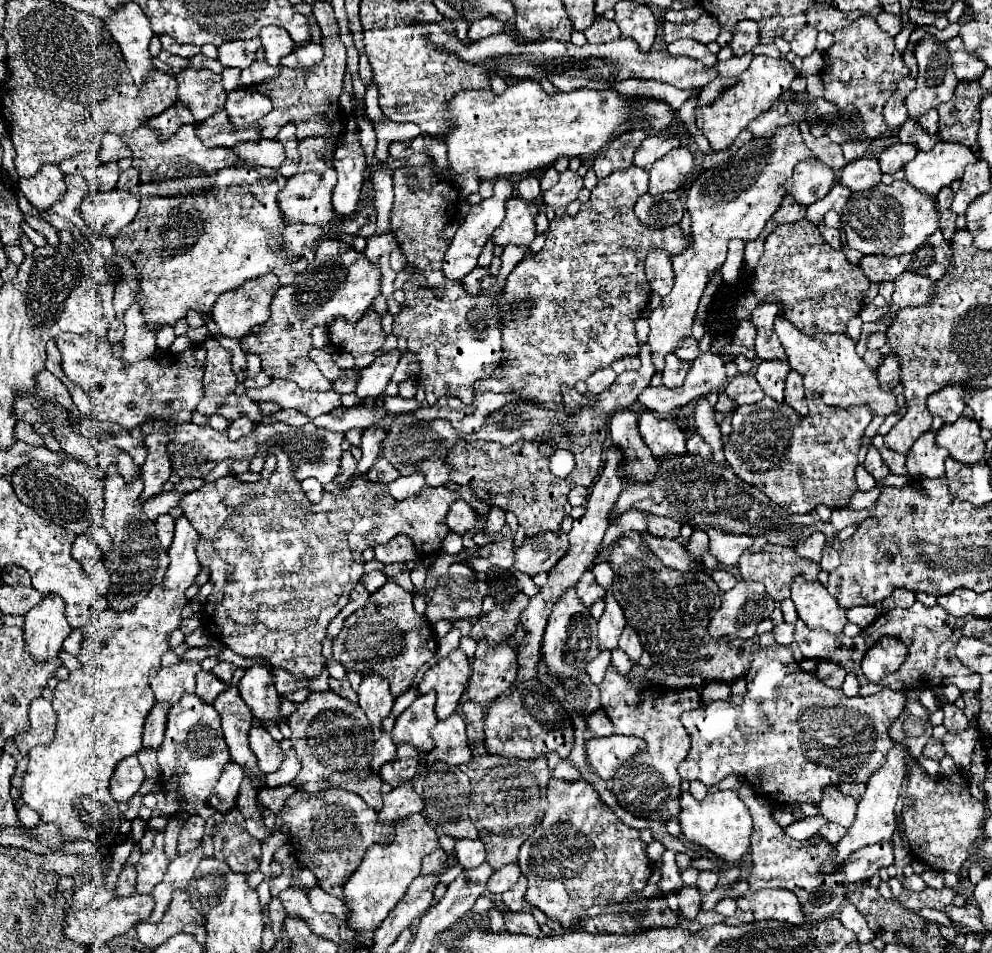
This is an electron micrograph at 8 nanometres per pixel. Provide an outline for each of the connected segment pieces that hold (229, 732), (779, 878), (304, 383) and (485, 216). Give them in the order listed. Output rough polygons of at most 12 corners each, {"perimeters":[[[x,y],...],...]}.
{"perimeters":[[[230,683],[214,701],[232,761],[256,791],[264,773],[248,745],[254,715]],[[744,783],[754,821],[750,889],[792,891],[806,923],[842,899],[816,891],[834,847],[818,835],[790,839],[766,799]],[[322,239],[276,291],[270,319],[240,339],[270,377],[330,391],[310,331],[356,323],[380,267]],[[512,183],[472,205],[446,255],[444,277],[460,281],[504,219]]]}

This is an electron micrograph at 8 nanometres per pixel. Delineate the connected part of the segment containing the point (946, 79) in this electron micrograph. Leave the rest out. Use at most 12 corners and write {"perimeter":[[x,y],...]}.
{"perimeter":[[928,33],[916,47],[920,75],[908,119],[952,99],[958,79],[946,43]]}

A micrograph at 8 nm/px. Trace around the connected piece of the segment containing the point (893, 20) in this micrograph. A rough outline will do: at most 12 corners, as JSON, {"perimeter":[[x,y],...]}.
{"perimeter":[[882,11],[878,25],[896,37],[902,29],[902,13]]}

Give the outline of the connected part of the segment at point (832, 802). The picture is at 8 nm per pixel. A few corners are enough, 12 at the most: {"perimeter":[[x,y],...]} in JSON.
{"perimeter":[[826,785],[818,809],[828,821],[850,827],[856,799]]}

